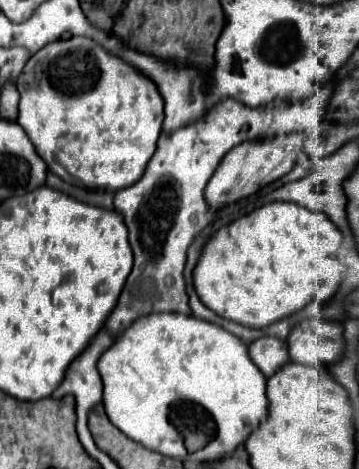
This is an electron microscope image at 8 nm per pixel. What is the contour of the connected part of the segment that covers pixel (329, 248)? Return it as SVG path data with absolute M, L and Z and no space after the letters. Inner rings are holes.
M284 201L266 203L258 209L254 209L252 213L232 221L230 225L220 227L214 235L210 235L210 239L206 241L206 245L200 251L194 271L192 271L194 289L200 297L200 301L208 309L218 313L220 317L236 321L246 327L254 327L254 329L268 327L268 325L276 323L278 319L284 319L284 317L300 311L314 299L314 295L320 289L322 279L324 279L322 261L324 261L326 253L330 253L330 285L334 285L338 289L342 267L336 257L336 245L338 245L336 239L340 241L340 231L326 215L314 213L300 205L284 203Z

